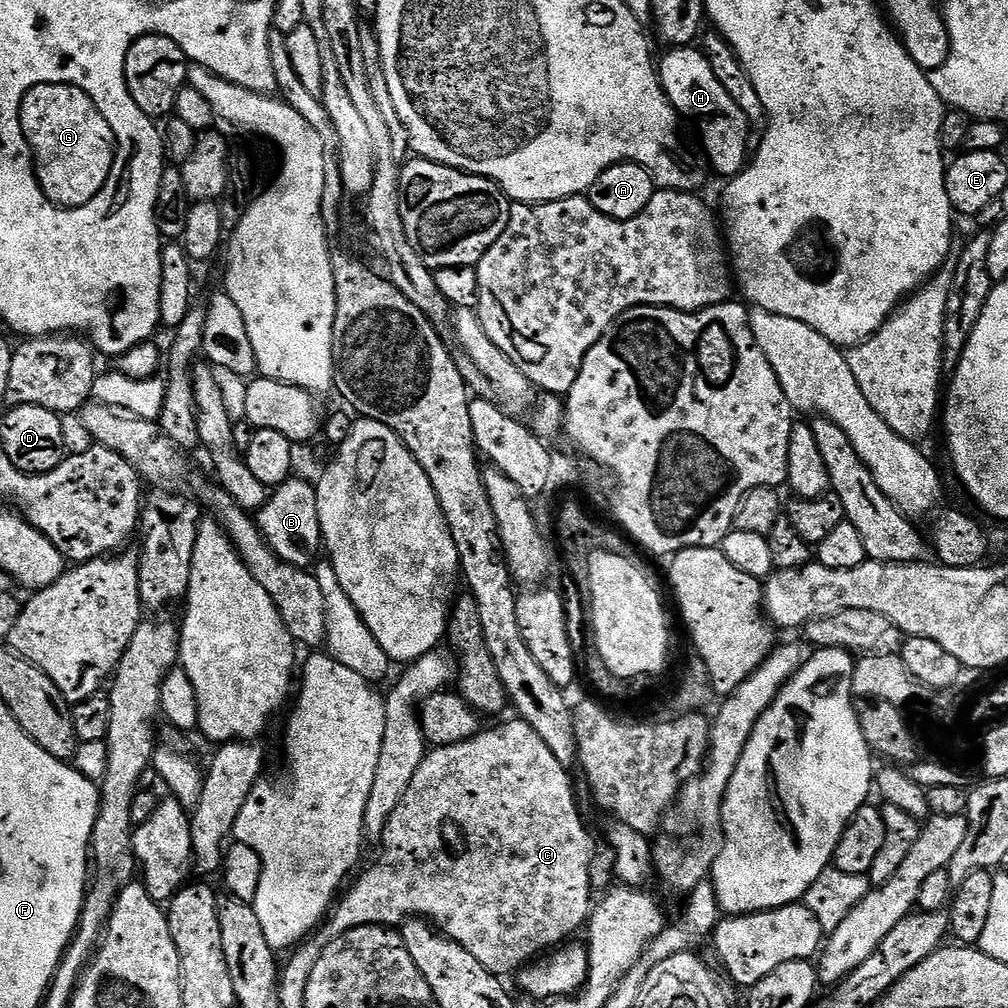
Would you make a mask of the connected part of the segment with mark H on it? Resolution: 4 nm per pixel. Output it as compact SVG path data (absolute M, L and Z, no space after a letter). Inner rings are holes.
M685 46L665 51L664 61L659 61L658 75L660 85L664 87L669 102L676 108L676 115L685 125L692 127L698 143L704 147L704 156L708 159L707 167L717 172L723 178L737 176L746 167L746 156L744 160L744 123L746 117L740 111L740 107L730 98L726 86L714 78L714 70L710 70L710 62L704 57L703 51L696 46Z

